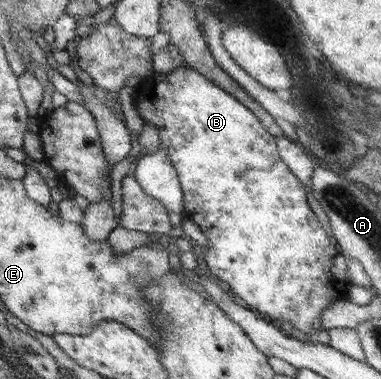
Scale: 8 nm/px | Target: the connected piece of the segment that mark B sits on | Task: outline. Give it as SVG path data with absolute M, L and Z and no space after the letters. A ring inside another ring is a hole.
M180 66L169 73L152 73L143 79L136 94L133 96L134 108L138 112L138 116L144 120L144 125L152 124L158 128L160 134L160 151L166 151L172 160L172 166L176 168L178 181L182 188L182 196L184 196L184 211L180 213L183 220L190 220L196 223L202 233L206 236L207 244L202 247L204 261L208 266L211 275L216 275L218 279L228 283L235 297L243 299L249 309L258 313L258 315L269 315L276 323L280 324L283 320L288 320L293 327L300 329L306 336L315 334L322 336L322 312L340 299L346 299L348 290L354 283L350 281L348 275L349 259L342 254L339 245L331 243L331 237L328 235L322 221L315 215L313 209L308 203L306 188L304 184L290 171L290 168L282 161L277 151L276 138L270 135L264 129L261 121L250 111L245 105L242 105L226 90L220 89L213 82L208 81L201 73L190 69L187 66Z

